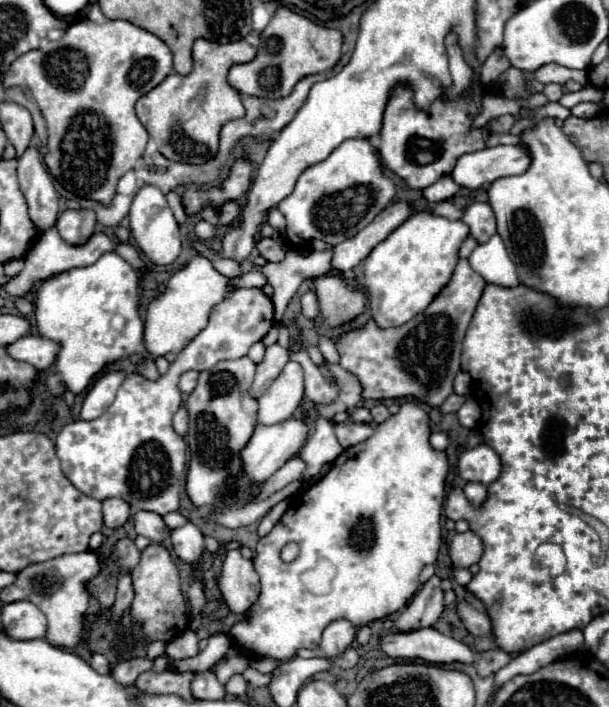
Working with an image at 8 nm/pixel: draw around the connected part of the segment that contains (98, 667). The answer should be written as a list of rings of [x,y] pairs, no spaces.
[[[92,655],[90,667],[92,667],[94,671],[102,673],[102,675],[108,675],[108,673],[110,673],[110,663],[108,663],[108,659],[106,659],[104,655]]]

